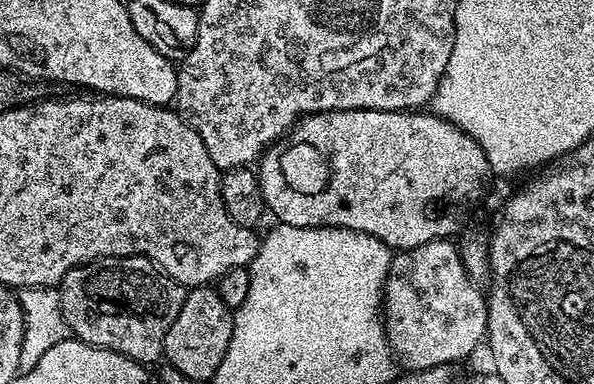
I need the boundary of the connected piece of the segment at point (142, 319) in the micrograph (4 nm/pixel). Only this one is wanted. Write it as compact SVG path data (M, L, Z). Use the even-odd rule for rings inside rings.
M140 257L99 258L96 262L86 262L67 272L60 283L62 311L66 313L66 325L73 337L102 350L114 350L143 364L151 364L163 357L164 336L184 304L186 292L187 287L172 281L149 258Z

